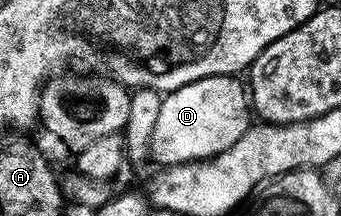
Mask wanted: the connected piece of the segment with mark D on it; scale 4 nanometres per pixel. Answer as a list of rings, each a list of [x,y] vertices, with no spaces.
[[[211,75],[167,92],[151,137],[151,160],[165,167],[209,159],[240,140],[252,125],[252,113],[245,86],[238,80],[237,76]]]

